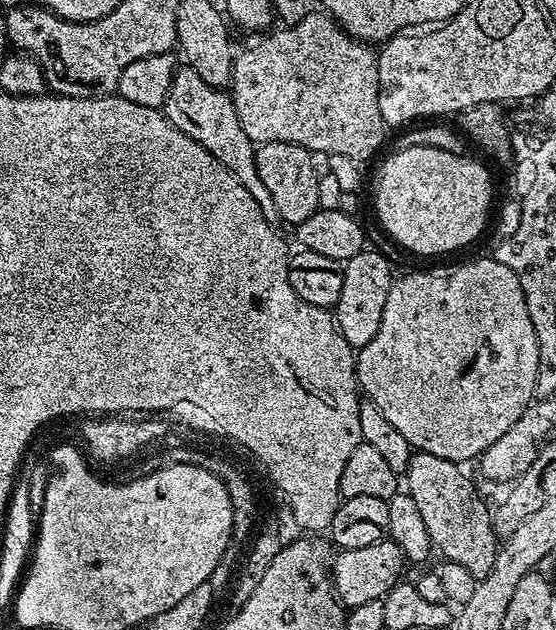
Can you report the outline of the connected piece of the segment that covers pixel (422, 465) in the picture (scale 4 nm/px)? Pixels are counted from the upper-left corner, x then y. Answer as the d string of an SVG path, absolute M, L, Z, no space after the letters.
M414 451L404 472L404 487L412 501L416 501L416 506L420 508L420 518L423 519L424 525L428 525L428 537L433 550L437 554L439 551L443 560L464 565L464 569L468 569L468 573L472 573L474 579L480 580L492 569L500 543L494 534L491 508L486 508L485 501L474 495L474 487L466 480L462 470L459 464L444 457L432 457L432 453Z

